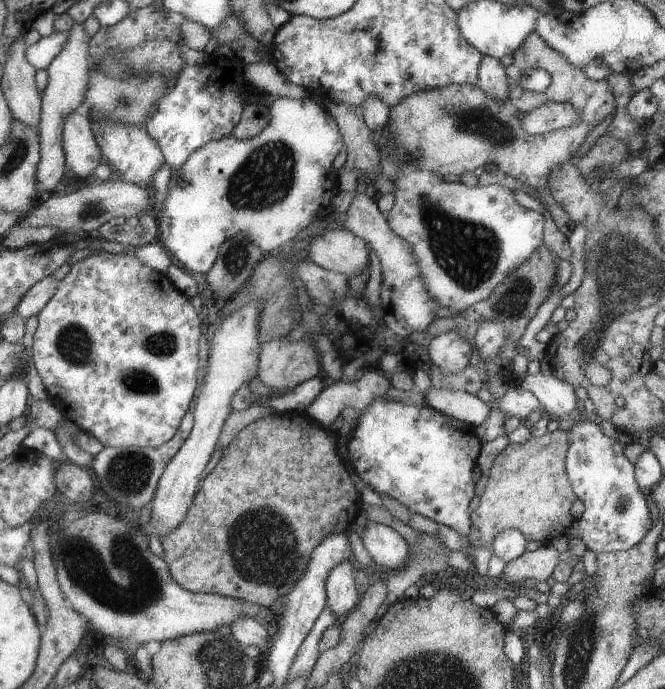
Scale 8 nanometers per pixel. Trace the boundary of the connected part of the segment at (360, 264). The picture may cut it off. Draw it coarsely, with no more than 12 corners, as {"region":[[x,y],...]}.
{"region":[[341,227],[315,235],[305,256],[349,278],[367,267],[362,237]]}

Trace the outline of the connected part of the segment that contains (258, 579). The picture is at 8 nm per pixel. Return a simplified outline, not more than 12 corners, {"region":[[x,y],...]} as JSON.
{"region":[[290,411],[224,446],[159,539],[181,588],[269,607],[360,495]]}

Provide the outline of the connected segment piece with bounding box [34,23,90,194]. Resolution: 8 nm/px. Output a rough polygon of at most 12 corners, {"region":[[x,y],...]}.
{"region":[[84,24],[44,68],[35,190],[67,170],[64,118],[83,109],[88,85]]}

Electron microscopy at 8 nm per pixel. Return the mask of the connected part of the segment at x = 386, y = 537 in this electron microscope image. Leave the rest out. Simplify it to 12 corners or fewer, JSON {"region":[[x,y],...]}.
{"region":[[369,521],[361,540],[376,571],[403,569],[409,546]]}

